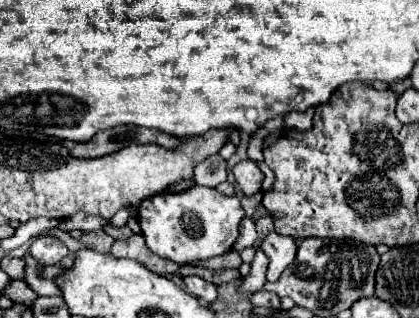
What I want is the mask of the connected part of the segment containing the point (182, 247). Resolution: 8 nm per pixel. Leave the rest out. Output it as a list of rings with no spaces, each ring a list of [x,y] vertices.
[[[193,186],[183,192],[163,192],[147,198],[137,208],[137,222],[147,246],[161,258],[177,264],[207,260],[229,252],[239,236],[239,222],[245,216],[237,196],[225,196],[215,188]]]

